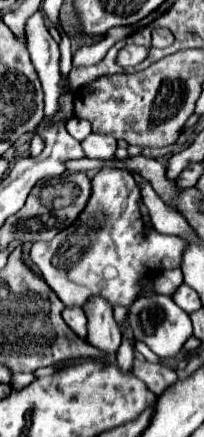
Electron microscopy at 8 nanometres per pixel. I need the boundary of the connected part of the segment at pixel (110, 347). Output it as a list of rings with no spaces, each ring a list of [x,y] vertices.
[[[91,296],[85,302],[83,310],[87,314],[87,342],[105,350],[105,362],[113,364],[115,352],[121,344],[121,332],[113,318],[113,306],[107,300],[103,300],[103,296]]]

